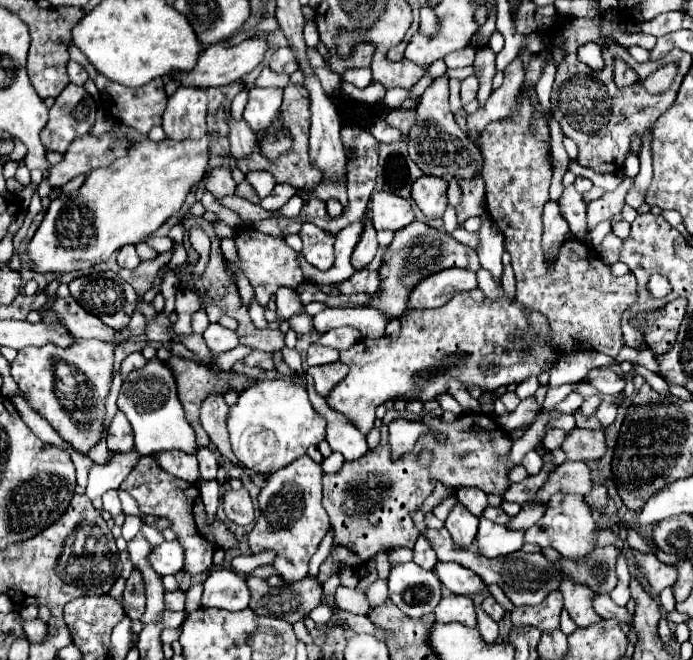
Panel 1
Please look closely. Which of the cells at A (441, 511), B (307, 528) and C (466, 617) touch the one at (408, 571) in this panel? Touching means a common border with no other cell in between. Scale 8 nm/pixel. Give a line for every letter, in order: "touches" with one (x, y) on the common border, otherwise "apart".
A: apart
B: apart
C: touches (438, 602)

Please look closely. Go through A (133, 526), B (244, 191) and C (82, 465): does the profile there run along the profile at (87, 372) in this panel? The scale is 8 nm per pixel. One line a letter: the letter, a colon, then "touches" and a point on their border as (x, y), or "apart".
A: apart
B: apart
C: touches (76, 449)

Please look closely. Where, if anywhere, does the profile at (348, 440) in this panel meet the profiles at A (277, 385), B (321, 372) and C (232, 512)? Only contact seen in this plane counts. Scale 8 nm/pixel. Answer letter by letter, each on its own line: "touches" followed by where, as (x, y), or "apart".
A: touches (317, 413)
B: touches (318, 394)
C: apart

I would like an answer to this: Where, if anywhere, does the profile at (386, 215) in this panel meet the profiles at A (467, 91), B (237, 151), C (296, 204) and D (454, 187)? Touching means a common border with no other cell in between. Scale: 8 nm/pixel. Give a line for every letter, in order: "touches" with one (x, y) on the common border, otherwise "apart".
A: apart
B: apart
C: apart
D: apart

